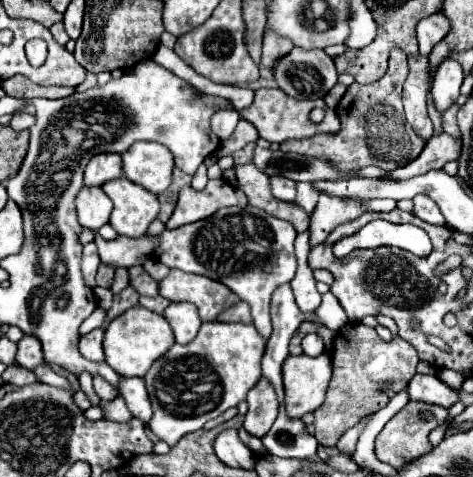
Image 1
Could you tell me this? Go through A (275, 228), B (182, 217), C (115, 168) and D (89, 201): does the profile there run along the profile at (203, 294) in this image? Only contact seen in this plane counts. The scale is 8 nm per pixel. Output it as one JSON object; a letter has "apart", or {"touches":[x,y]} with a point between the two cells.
{"A":{"touches":[210,277]},"B":"apart","C":"apart","D":"apart"}

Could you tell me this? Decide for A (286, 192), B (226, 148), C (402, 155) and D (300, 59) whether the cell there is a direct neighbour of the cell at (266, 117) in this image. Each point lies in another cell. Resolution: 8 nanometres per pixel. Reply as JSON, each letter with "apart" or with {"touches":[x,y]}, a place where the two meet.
{"A":"apart","B":{"touches":[252,124]},"C":{"touches":[320,133]},"D":{"touches":[296,97]}}

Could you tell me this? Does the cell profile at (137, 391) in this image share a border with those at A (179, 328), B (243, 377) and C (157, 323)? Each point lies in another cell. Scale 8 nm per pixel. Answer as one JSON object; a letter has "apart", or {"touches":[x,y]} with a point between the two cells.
{"A":"apart","B":{"touches":[150,401]},"C":{"touches":[132,377]}}

